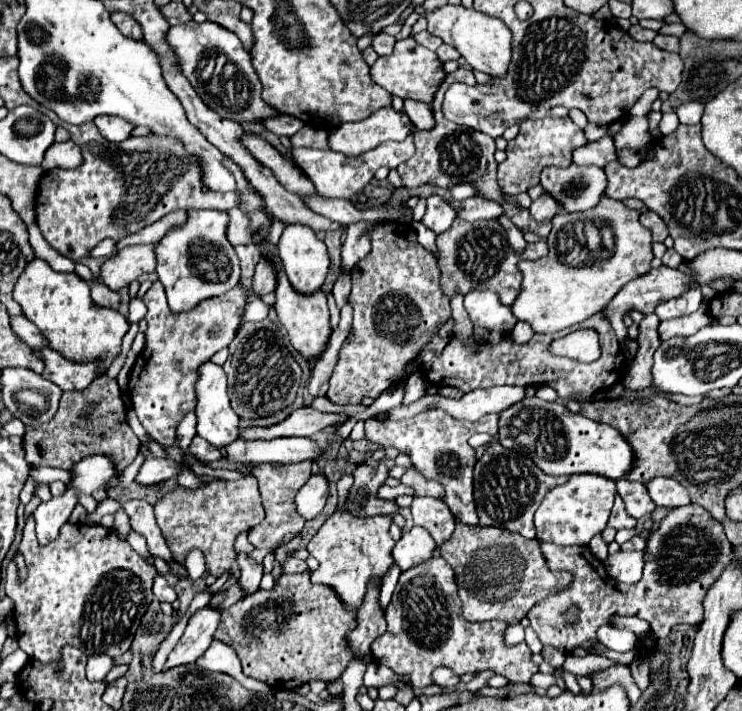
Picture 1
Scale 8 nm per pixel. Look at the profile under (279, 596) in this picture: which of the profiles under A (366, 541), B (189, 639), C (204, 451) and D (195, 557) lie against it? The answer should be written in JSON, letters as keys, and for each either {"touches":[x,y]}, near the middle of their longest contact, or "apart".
{"A":{"touches":[334,592]},"B":{"touches":[218,624]},"C":"apart","D":"apart"}

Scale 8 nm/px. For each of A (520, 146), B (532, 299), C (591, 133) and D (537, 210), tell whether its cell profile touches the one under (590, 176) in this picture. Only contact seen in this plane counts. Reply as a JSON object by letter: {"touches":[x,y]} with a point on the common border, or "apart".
{"A":{"touches":[554,166]},"B":{"touches":[585,209]},"C":"apart","D":{"touches":[555,198]}}

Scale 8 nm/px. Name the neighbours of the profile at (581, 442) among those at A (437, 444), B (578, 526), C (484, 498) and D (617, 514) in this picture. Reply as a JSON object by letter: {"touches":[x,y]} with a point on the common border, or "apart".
{"A":{"touches":[497,425]},"B":{"touches":[594,473]},"C":{"touches":[530,459]},"D":"apart"}

